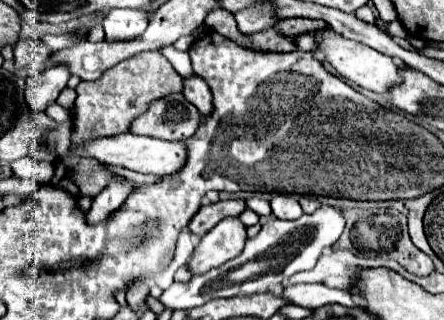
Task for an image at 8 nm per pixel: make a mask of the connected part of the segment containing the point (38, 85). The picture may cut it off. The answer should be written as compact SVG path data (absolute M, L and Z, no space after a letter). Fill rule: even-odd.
M55 63L55 67L47 67L41 75L27 79L27 103L33 111L45 111L49 103L53 103L59 93L67 87L71 73L63 63Z

